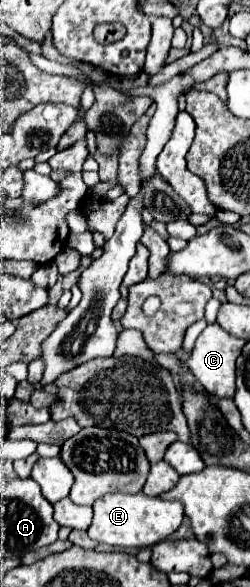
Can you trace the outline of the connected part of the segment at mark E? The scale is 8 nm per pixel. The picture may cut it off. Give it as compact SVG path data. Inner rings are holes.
M107 493L95 501L93 511L93 523L87 531L89 537L113 547L153 547L177 531L183 521L183 505L179 501L163 501L145 493Z

